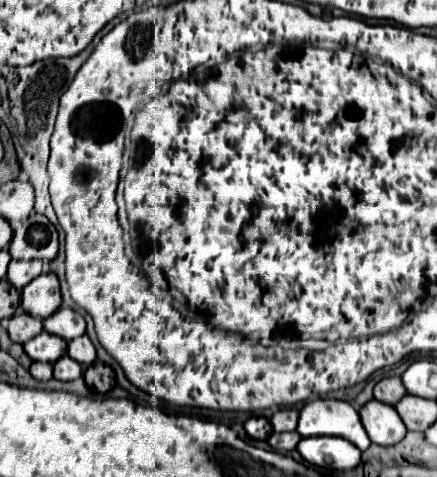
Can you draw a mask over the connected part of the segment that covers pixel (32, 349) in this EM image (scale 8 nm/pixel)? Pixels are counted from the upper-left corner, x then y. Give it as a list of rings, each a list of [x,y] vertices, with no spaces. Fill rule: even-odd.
[[[42,331],[40,335],[36,335],[28,343],[24,343],[24,349],[32,361],[54,363],[62,355],[66,355],[66,341],[56,337],[56,335],[48,335],[46,331]]]

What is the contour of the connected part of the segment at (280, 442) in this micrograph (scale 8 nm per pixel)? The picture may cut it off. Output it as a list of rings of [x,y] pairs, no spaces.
[[[292,431],[292,433],[274,433],[274,435],[270,435],[268,443],[270,443],[270,447],[272,447],[274,451],[284,453],[284,451],[296,449],[296,445],[298,445],[300,439],[302,439],[302,437],[300,437],[296,431]]]

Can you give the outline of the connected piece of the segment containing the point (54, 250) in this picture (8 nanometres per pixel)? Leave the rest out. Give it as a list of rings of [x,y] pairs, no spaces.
[[[32,213],[16,231],[10,243],[14,259],[52,261],[58,255],[58,231],[48,217]]]

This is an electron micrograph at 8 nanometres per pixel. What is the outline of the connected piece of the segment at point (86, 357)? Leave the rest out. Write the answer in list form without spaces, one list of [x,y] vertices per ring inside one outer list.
[[[80,335],[72,341],[68,341],[68,355],[78,361],[82,367],[88,367],[92,361],[96,361],[96,349],[88,335]]]

